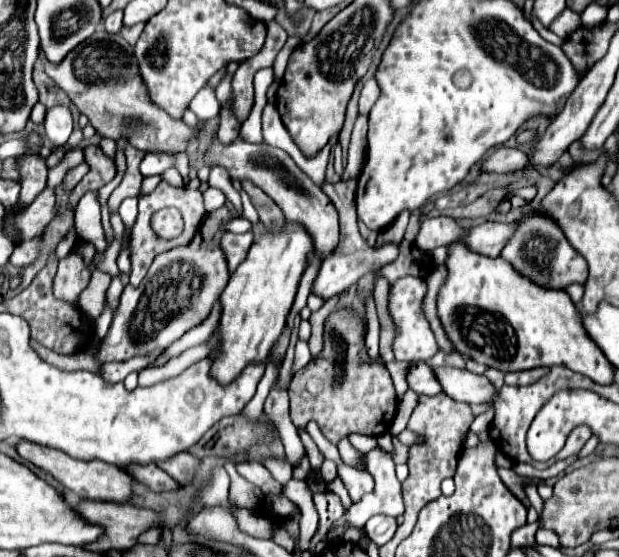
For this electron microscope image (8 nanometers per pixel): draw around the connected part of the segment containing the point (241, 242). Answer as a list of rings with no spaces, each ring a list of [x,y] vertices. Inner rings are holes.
[[[246,232],[242,236],[238,234],[224,234],[222,236],[222,252],[226,254],[226,262],[230,266],[230,272],[236,270],[236,266],[246,258],[246,252],[252,244],[252,232]]]

